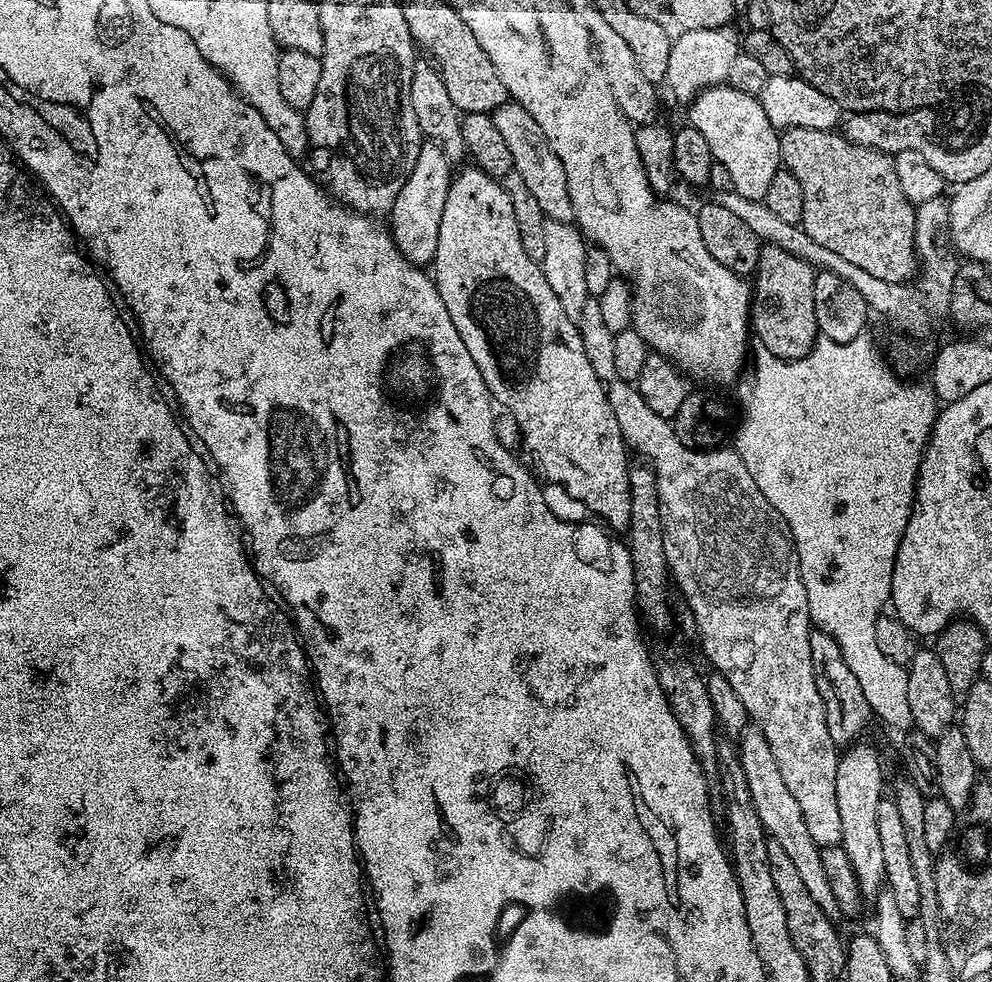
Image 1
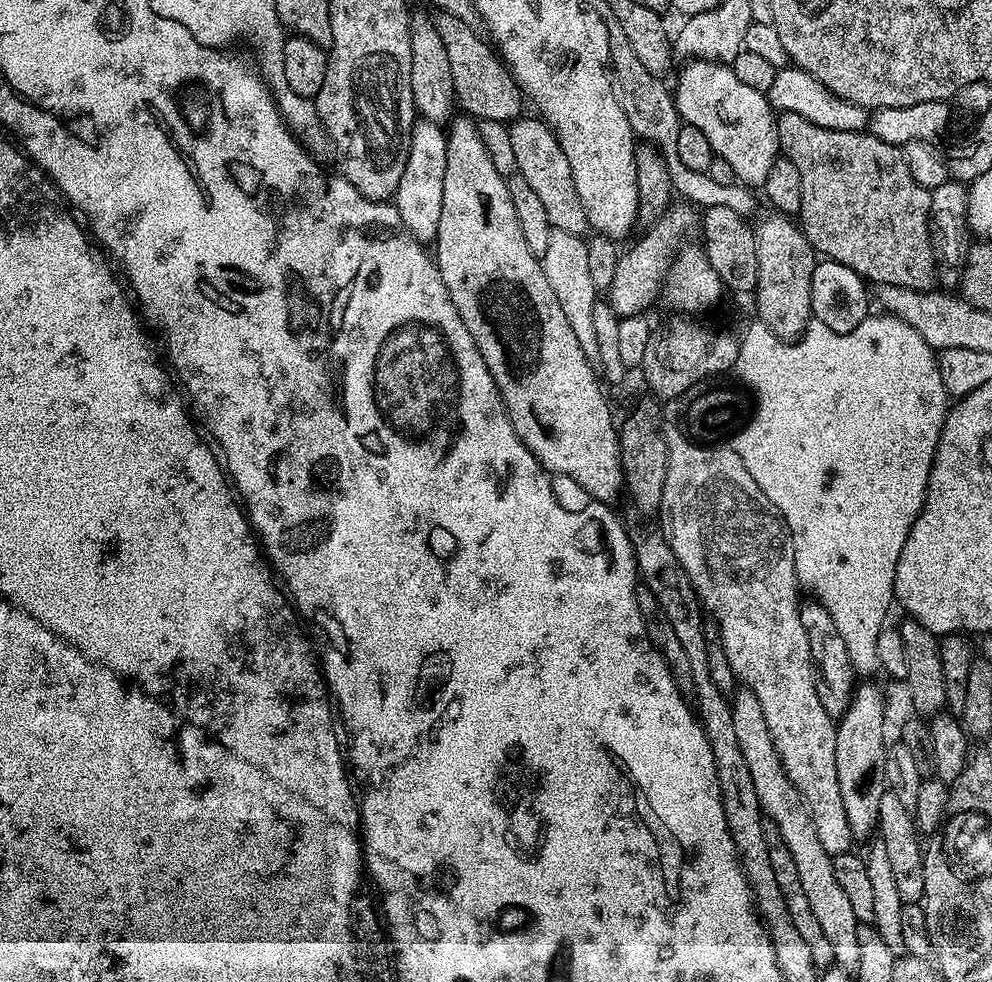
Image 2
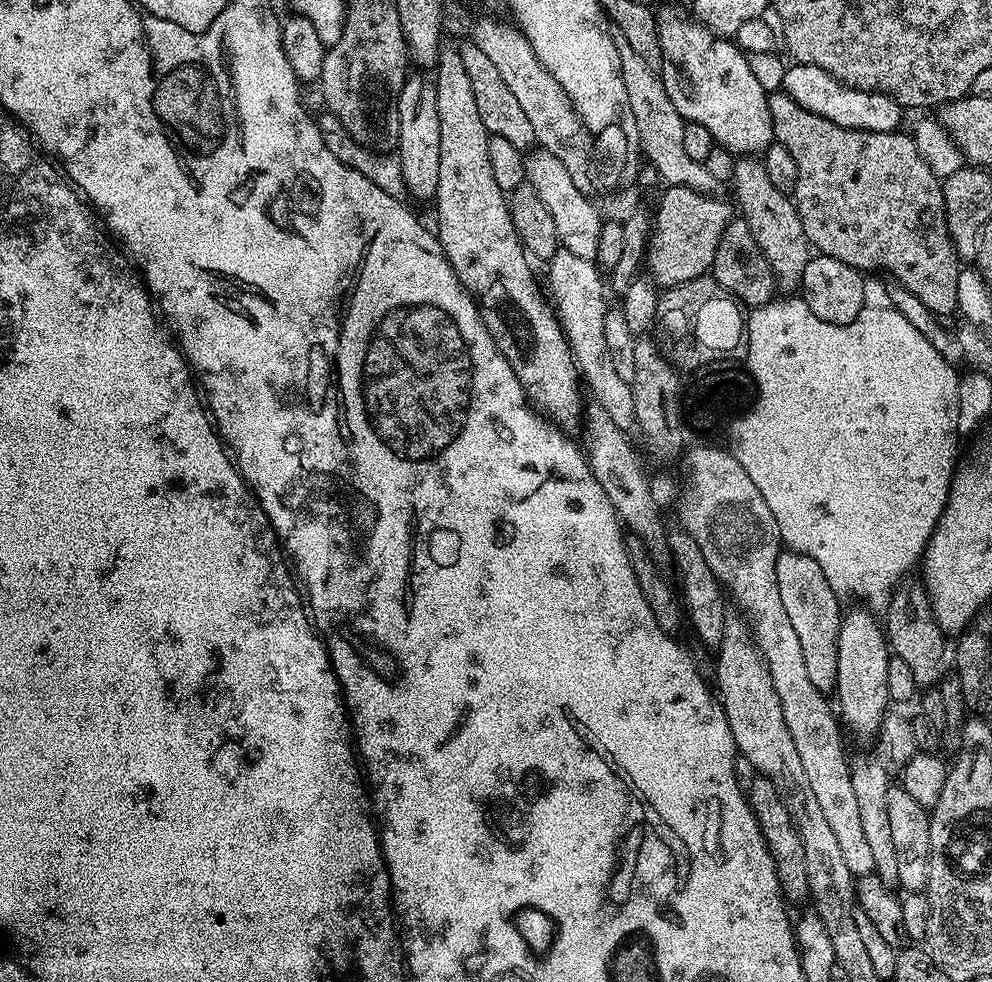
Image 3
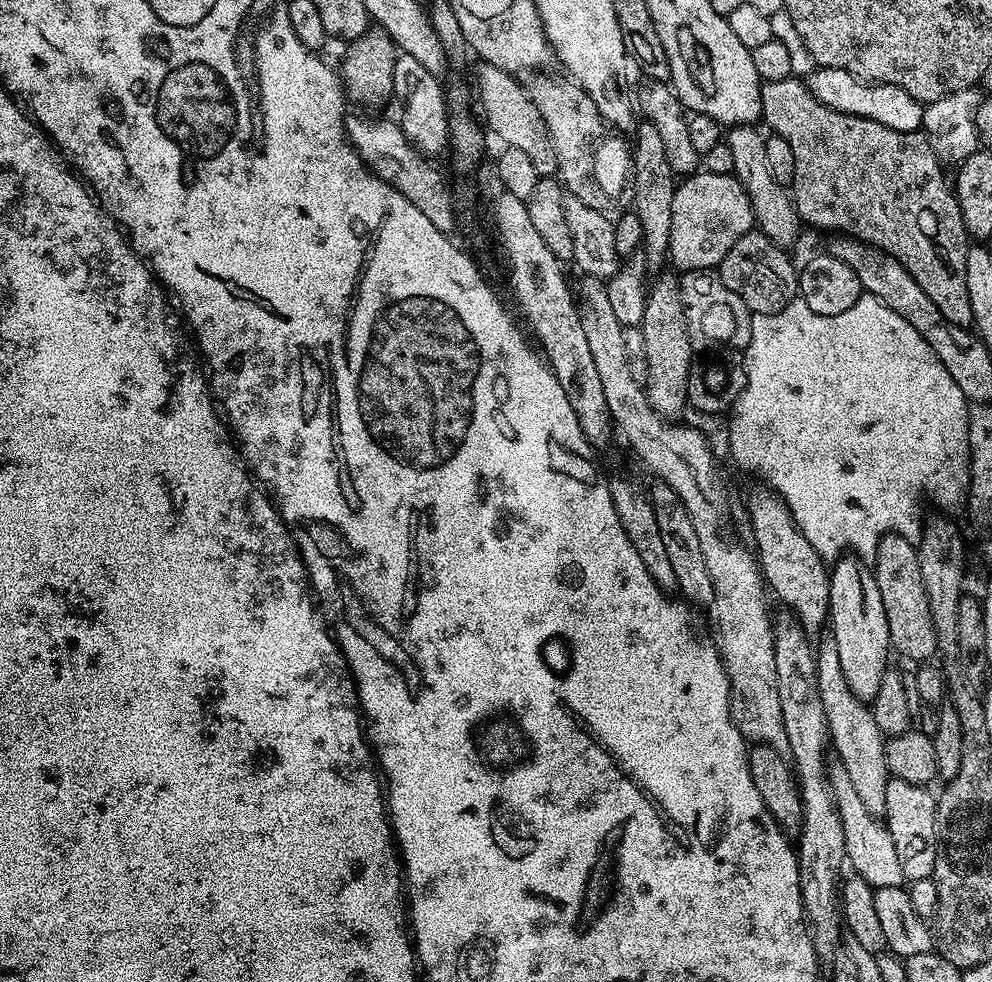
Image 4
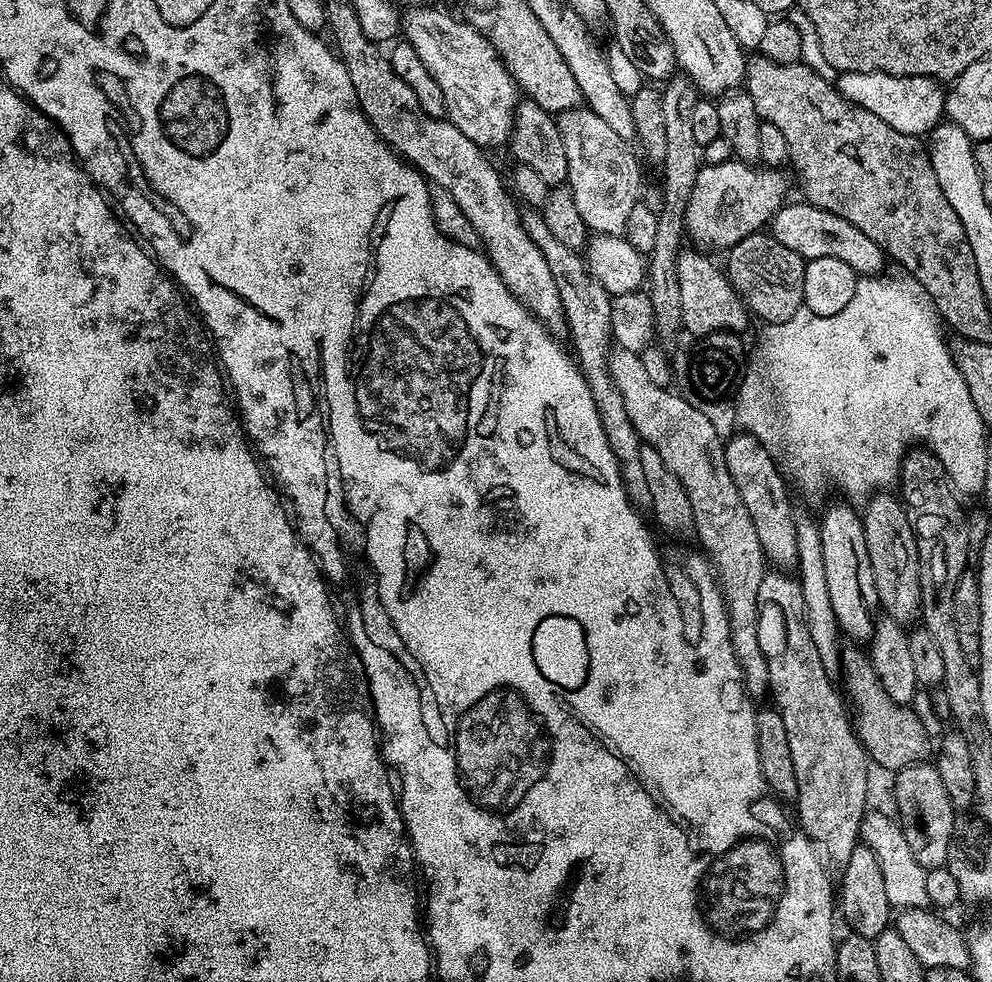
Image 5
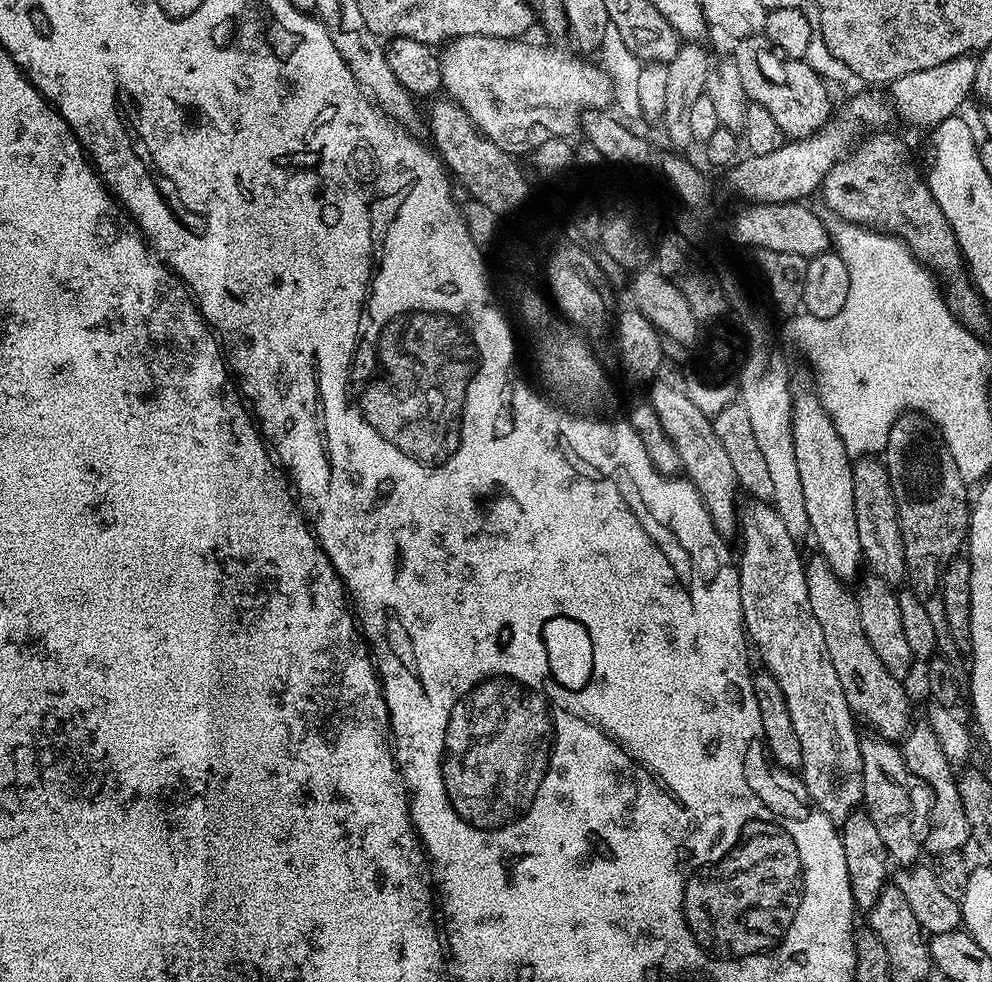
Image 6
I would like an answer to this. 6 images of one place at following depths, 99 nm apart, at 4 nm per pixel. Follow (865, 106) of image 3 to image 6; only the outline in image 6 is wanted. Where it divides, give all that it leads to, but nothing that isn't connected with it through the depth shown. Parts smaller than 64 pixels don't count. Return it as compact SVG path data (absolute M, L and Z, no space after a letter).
M971 55L959 56L950 62L942 62L942 66L930 66L930 70L918 70L914 74L906 74L892 81L890 91L894 101L894 112L908 124L916 128L931 130L946 118L957 115L961 111L964 99L973 95L976 85L976 60Z

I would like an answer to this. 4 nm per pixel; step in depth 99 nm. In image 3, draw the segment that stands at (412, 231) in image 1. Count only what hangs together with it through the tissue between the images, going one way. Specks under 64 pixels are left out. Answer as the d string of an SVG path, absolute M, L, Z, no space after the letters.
M409 74L398 98L398 159L409 193L431 201L438 186L438 161L442 158L442 134L438 127L436 85L424 74Z

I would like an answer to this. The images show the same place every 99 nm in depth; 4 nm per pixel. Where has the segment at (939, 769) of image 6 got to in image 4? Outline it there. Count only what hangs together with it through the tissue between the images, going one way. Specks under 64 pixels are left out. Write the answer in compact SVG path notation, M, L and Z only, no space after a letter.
M895 778L886 786L886 810L883 821L888 825L890 838L894 838L894 850L898 850L898 862L902 862L905 881L931 880L936 871L936 849L940 847L940 831L936 825L937 797L933 789L923 784L911 784Z

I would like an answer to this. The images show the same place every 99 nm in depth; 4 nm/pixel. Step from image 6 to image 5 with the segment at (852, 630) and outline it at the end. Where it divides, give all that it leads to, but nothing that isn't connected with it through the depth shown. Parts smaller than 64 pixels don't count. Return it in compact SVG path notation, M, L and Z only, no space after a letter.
M854 644L847 645L840 655L842 681L844 680L849 694L852 695L852 702L850 698L850 704L854 709L854 728L860 737L860 743L864 746L864 751L868 753L869 761L875 767L877 764L878 767L885 768L889 774L895 774L902 771L906 766L921 763L927 757L924 755L928 752L930 737L925 727L919 722L911 706L899 704L886 694L886 690L882 688L882 683L878 680L878 674L875 673L871 658L867 656L867 653L862 648L861 650L858 648L861 647Z

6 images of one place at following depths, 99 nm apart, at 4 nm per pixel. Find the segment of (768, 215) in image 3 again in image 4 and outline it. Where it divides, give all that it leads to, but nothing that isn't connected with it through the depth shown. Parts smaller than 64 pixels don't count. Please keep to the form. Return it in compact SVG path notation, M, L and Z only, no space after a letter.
M738 124L729 127L726 132L726 143L730 146L730 155L734 157L732 175L746 190L750 198L752 213L756 219L755 227L770 238L779 248L791 249L791 244L800 236L802 221L796 213L796 206L792 203L789 189L774 179L770 171L766 155L766 136L759 132L759 127L751 124Z

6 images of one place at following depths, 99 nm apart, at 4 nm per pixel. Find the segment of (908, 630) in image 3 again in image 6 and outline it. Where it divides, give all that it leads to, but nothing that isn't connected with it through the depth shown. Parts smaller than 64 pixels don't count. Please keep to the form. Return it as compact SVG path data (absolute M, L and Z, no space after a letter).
M860 458L853 463L854 515L858 517L858 542L862 542L864 564L873 575L887 584L900 586L905 583L908 567L902 542L902 530L898 522L898 506L894 500L894 490L890 486L890 474L884 460L880 458Z

